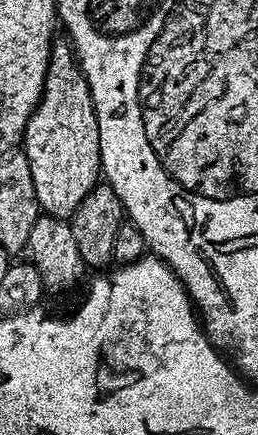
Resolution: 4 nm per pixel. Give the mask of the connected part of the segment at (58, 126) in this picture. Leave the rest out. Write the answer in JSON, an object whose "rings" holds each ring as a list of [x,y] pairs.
{"rings":[[[56,41],[51,47],[51,59],[43,85],[43,95],[27,125],[27,133],[21,143],[22,153],[29,160],[29,172],[33,172],[33,188],[42,213],[52,214],[54,218],[69,220],[77,212],[81,200],[100,181],[99,129],[95,105],[89,92],[87,78],[75,58],[74,49],[66,41]]]}

